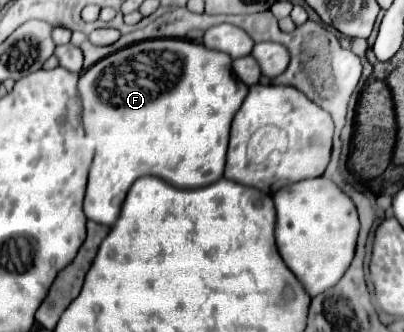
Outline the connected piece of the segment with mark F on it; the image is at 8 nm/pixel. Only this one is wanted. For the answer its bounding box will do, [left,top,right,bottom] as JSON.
[77,39,247,227]

